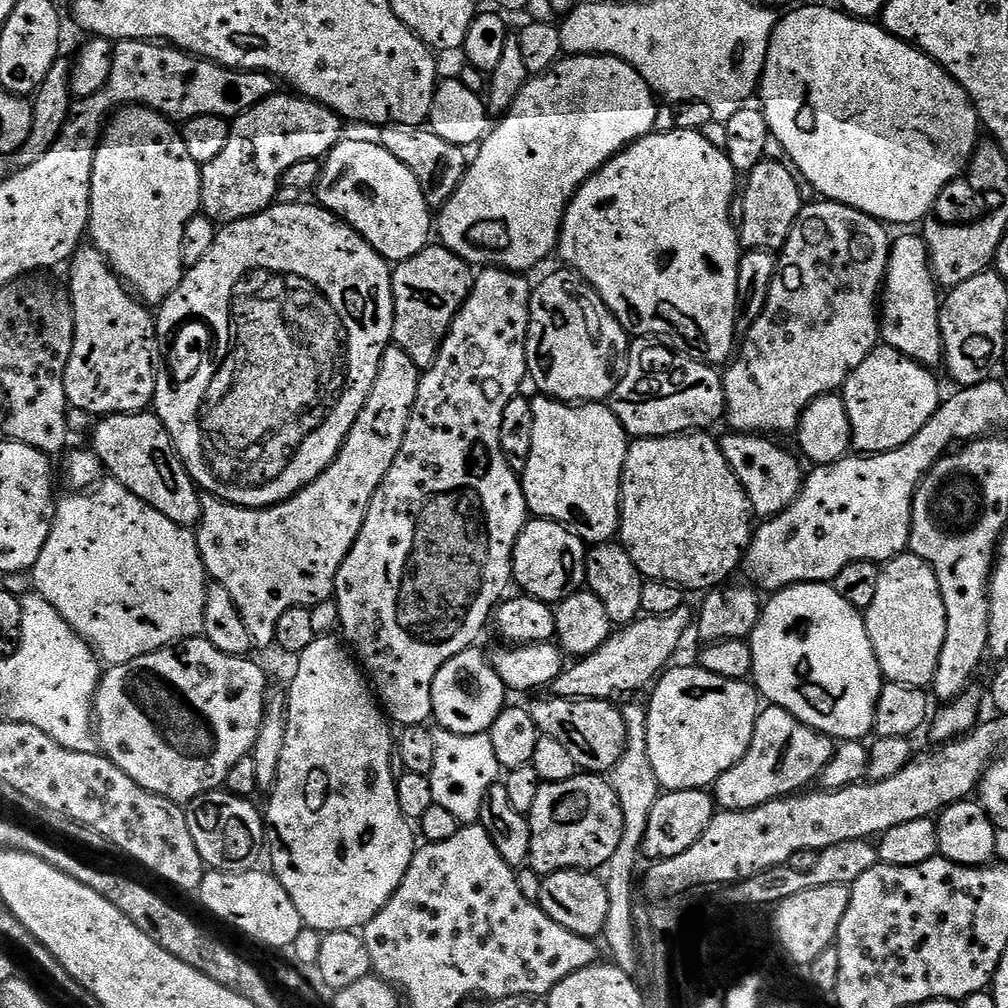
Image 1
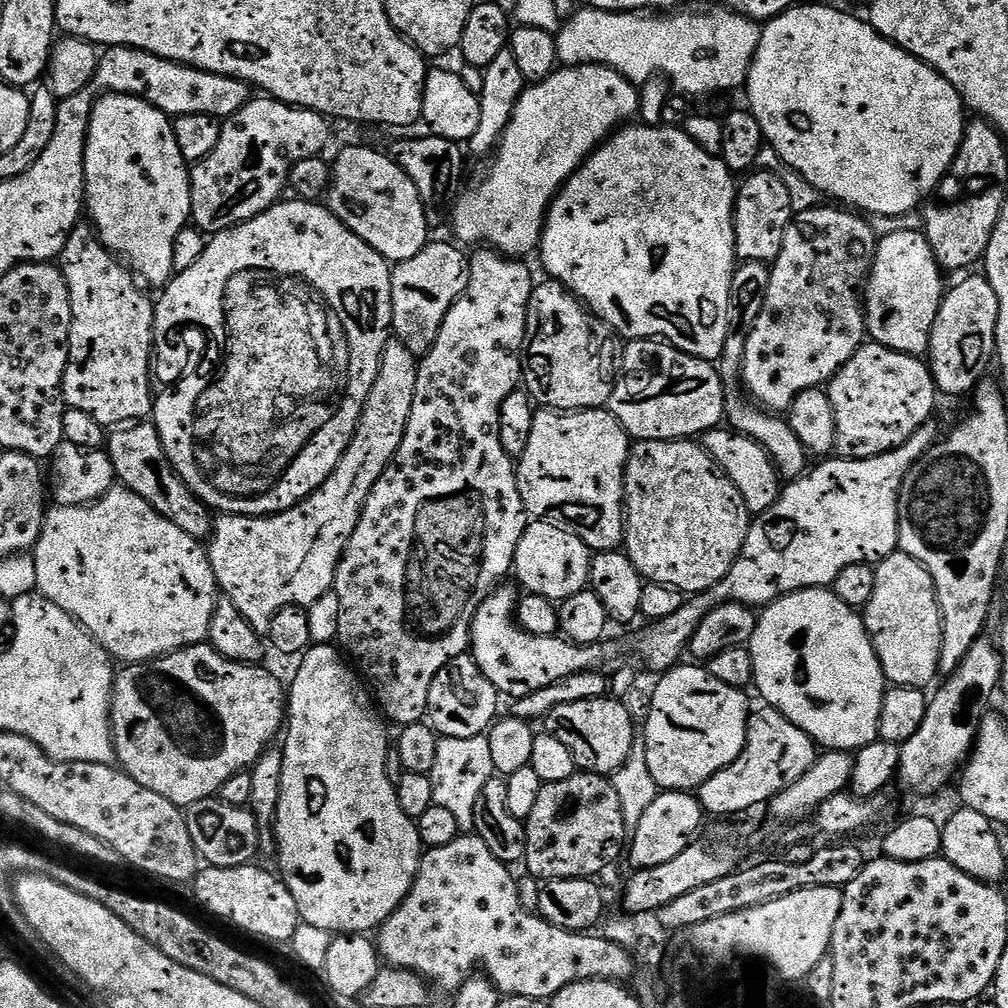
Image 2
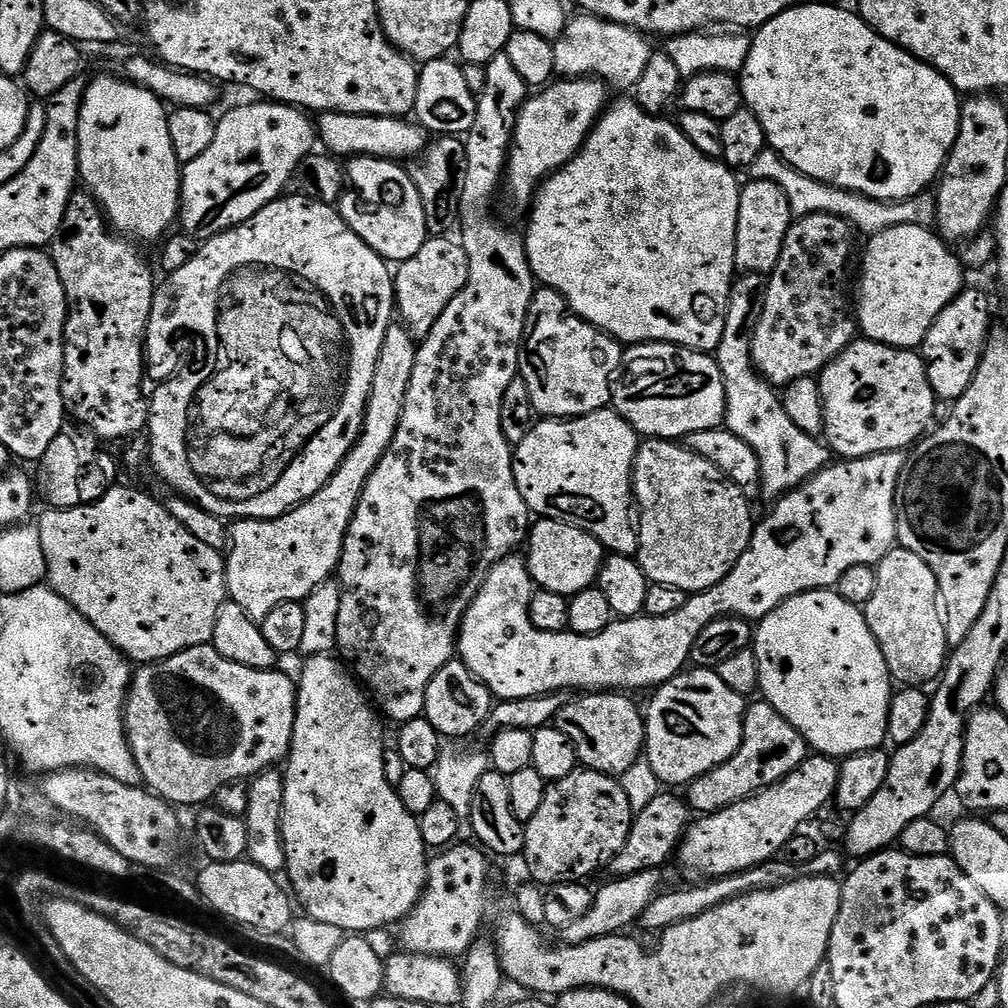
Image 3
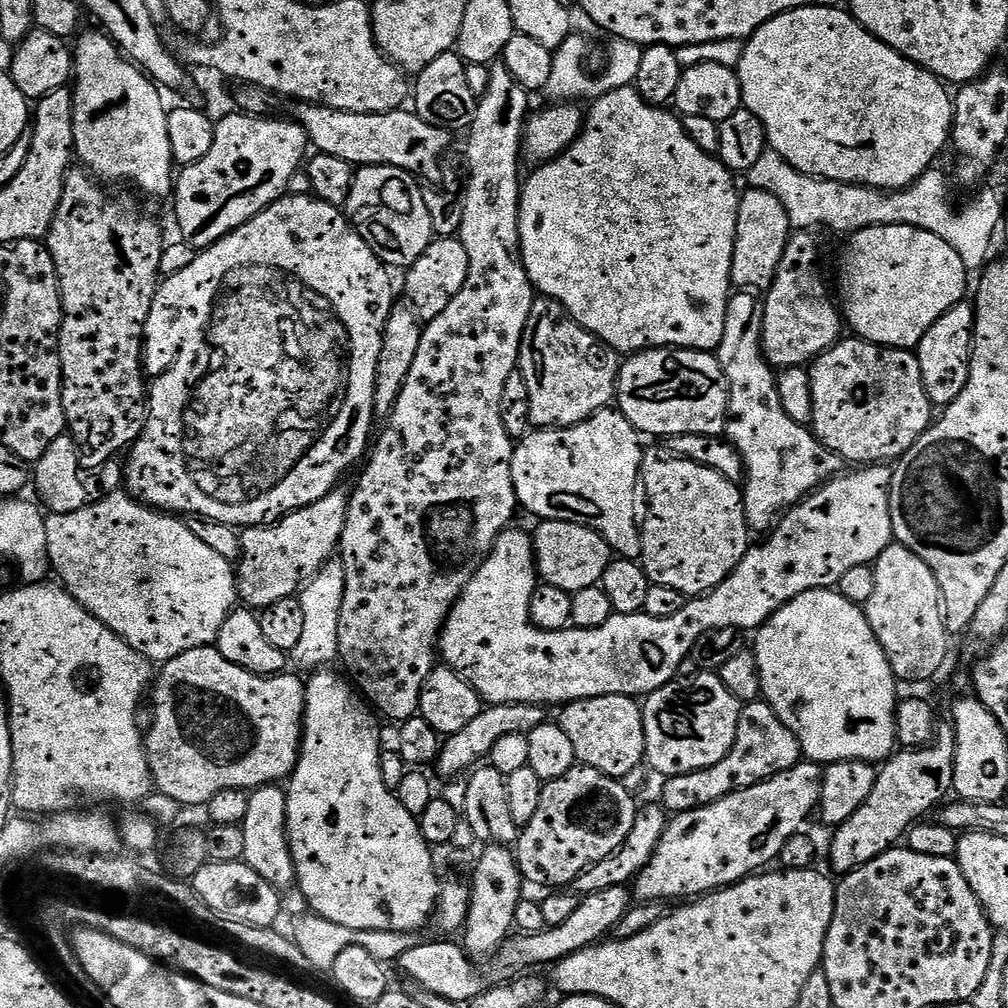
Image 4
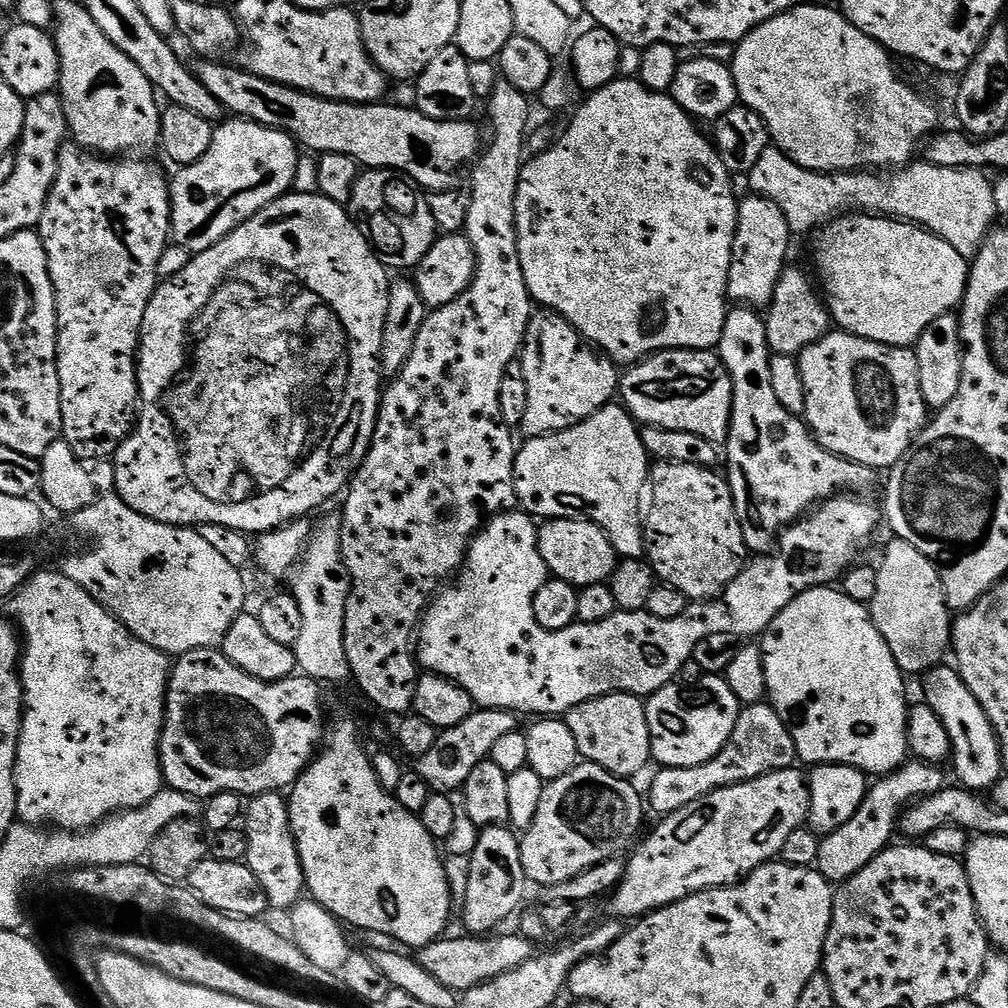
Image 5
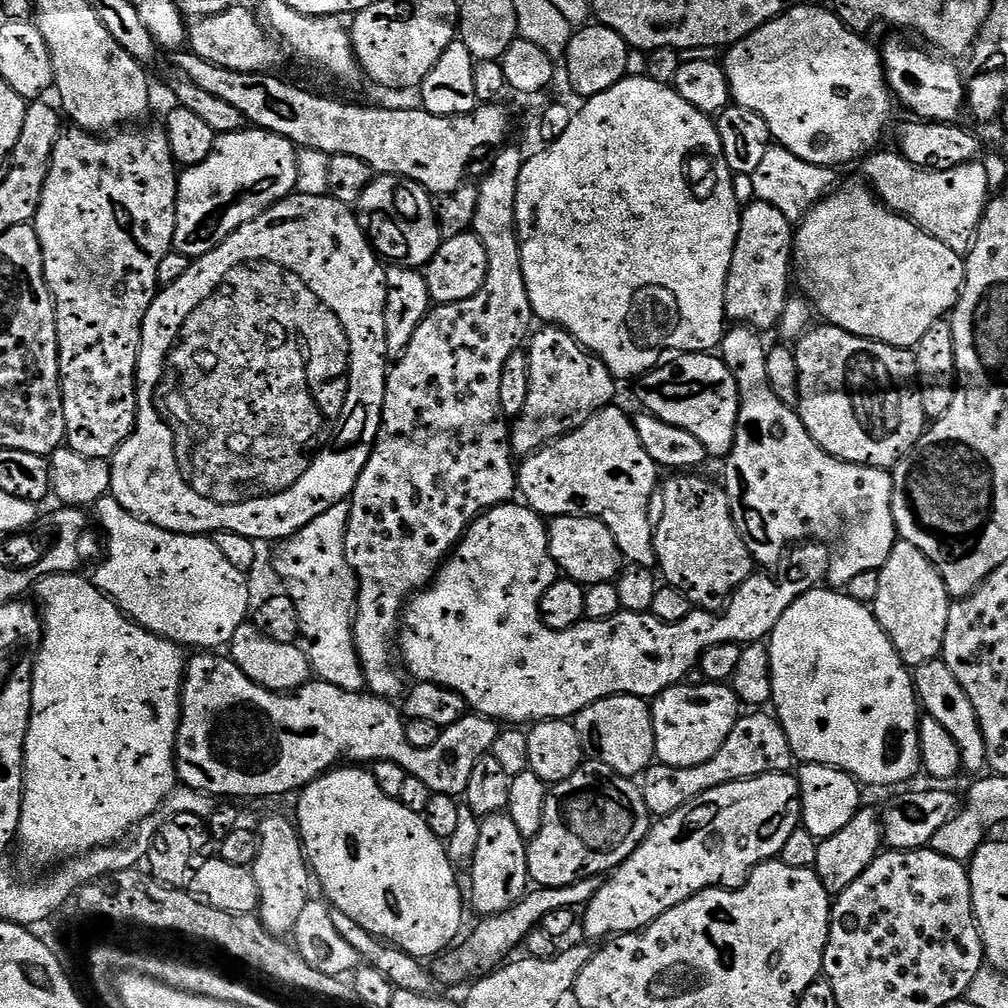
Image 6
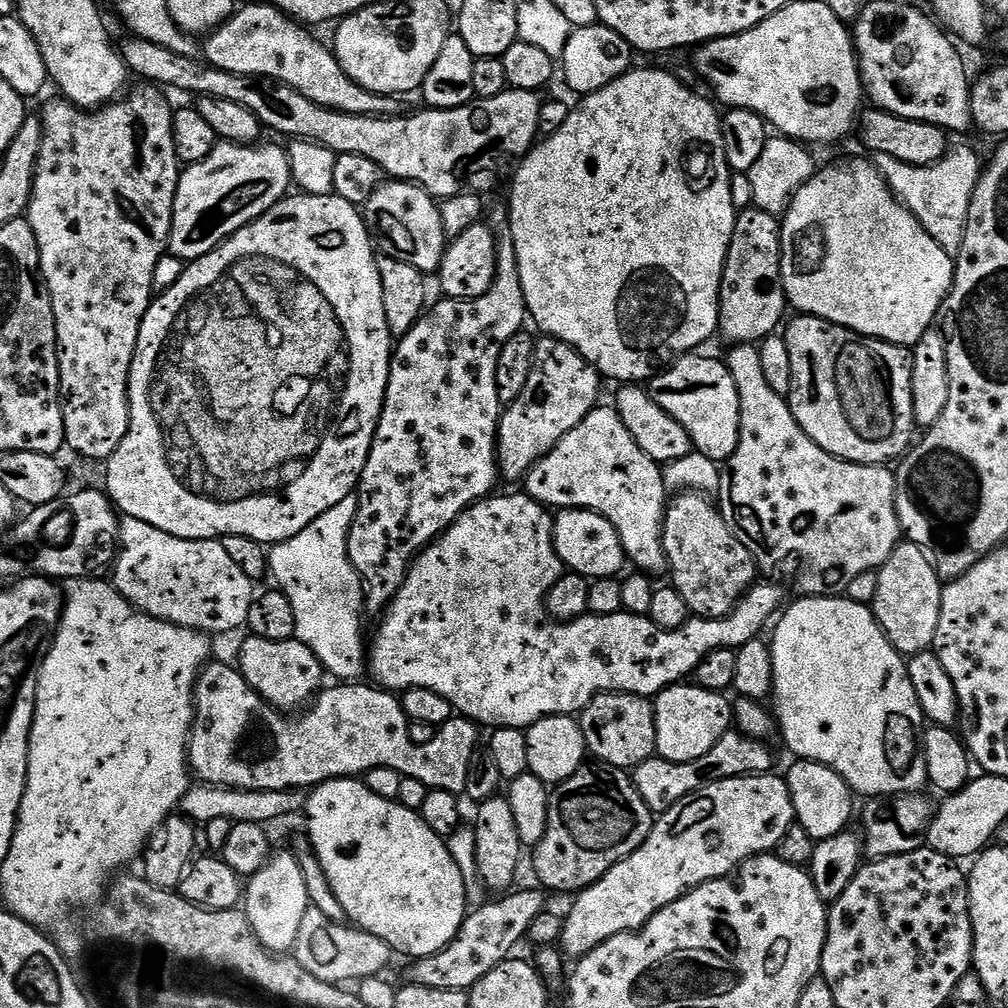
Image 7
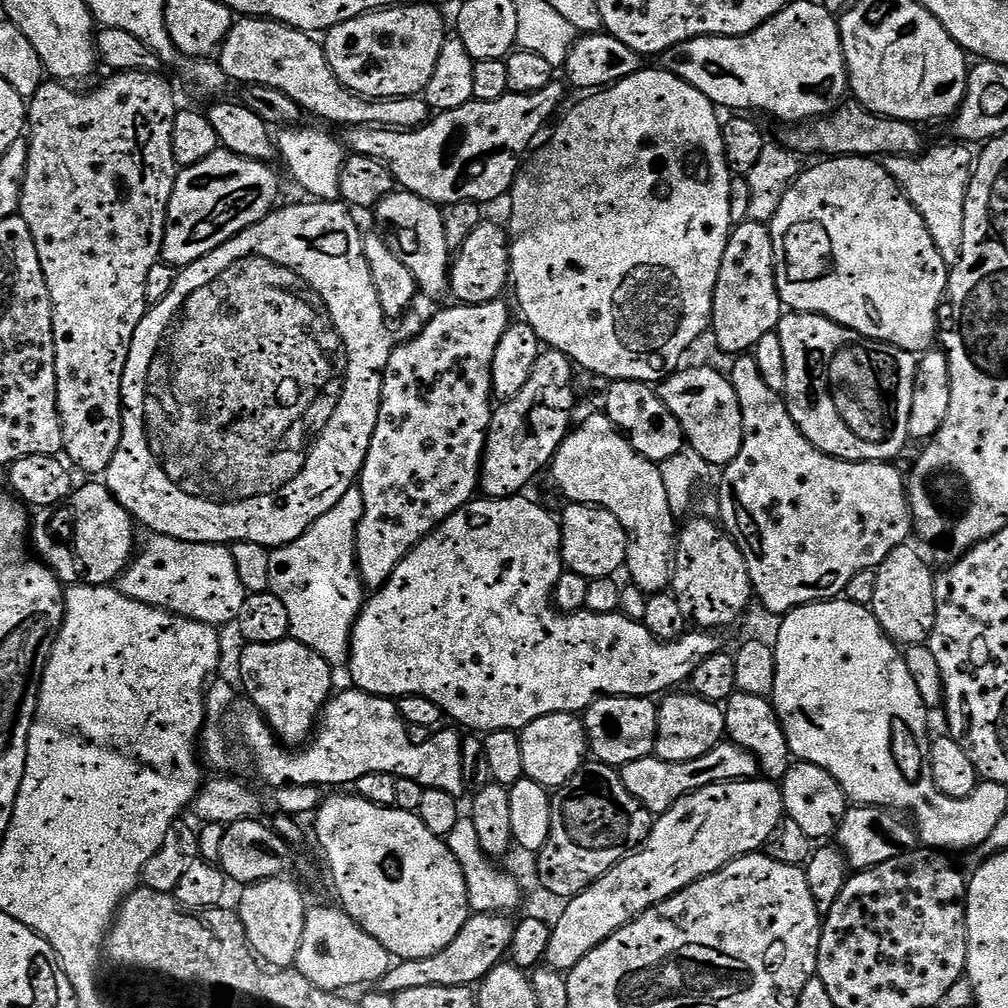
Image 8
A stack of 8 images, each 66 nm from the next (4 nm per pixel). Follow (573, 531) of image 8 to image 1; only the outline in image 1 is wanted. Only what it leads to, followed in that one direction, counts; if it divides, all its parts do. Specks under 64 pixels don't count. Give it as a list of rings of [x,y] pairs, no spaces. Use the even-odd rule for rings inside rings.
[[[529,519],[512,551],[512,578],[525,596],[533,596],[550,605],[557,605],[567,596],[585,587],[584,558],[586,545],[580,537],[555,520]]]

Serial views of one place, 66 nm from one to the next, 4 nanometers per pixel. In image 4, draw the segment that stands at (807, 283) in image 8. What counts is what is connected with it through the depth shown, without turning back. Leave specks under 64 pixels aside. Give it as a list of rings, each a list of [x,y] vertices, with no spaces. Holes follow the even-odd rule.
[[[876,224],[872,228],[863,228],[861,232],[851,233],[847,240],[848,245],[844,248],[844,269],[840,272],[840,292],[844,295],[842,316],[847,327],[853,328],[856,331],[853,333],[861,340],[868,340],[871,344],[881,344],[884,348],[915,349],[926,334],[926,330],[930,330],[930,326],[934,326],[934,322],[938,322],[938,318],[942,318],[942,314],[946,314],[946,310],[950,310],[950,306],[961,303],[967,297],[964,296],[967,292],[969,295],[968,279],[970,279],[970,273],[968,268],[962,262],[962,258],[958,258],[958,250],[954,250],[954,246],[950,246],[950,242],[942,242],[942,238],[938,238],[938,234],[930,234],[926,230],[905,224]]]

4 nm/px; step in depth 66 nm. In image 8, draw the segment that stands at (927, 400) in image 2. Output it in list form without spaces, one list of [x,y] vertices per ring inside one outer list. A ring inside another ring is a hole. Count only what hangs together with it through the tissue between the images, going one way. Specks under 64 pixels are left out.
[[[785,311],[776,333],[786,357],[783,395],[789,414],[805,438],[820,452],[839,460],[895,461],[904,443],[910,440],[910,402],[914,398],[917,357],[892,344],[868,340],[862,334],[813,312]]]

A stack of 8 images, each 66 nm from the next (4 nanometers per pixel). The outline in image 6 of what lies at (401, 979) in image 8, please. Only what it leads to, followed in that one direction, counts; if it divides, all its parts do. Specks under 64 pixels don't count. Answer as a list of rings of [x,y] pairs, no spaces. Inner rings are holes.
[[[591,876],[570,886],[558,886],[557,888],[533,887],[510,910],[506,910],[502,914],[477,919],[475,921],[477,923],[476,929],[468,937],[465,935],[459,943],[441,952],[439,956],[431,961],[430,971],[433,977],[441,985],[442,983],[465,983],[464,985],[467,985],[469,982],[477,981],[487,973],[492,973],[513,955],[511,952],[515,948],[519,949],[523,945],[524,939],[530,934],[530,930],[543,925],[546,914],[563,908],[583,909],[584,905],[590,902],[590,898],[594,898],[594,894],[600,888],[600,885],[601,881],[597,877]]]

